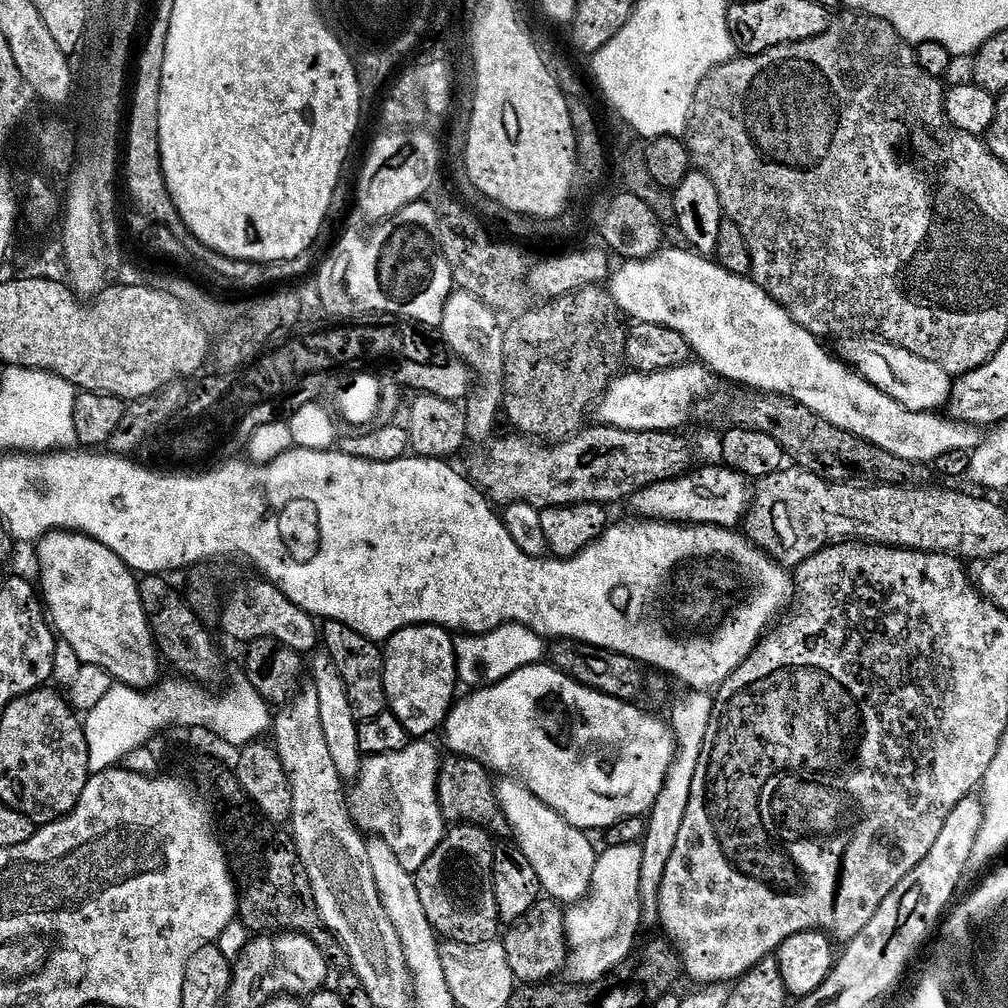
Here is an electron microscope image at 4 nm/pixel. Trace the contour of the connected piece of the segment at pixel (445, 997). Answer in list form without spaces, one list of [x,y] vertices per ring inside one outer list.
[[[375,834],[369,835],[367,841],[370,866],[382,906],[397,931],[397,938],[400,939],[399,949],[405,952],[408,969],[412,974],[414,1002],[434,1002],[434,996],[436,1002],[448,1002],[449,999],[454,1002],[450,986],[446,986],[446,974],[442,970],[441,941],[436,929],[432,927],[430,918],[426,918],[426,910],[422,910],[422,898],[418,898],[415,875],[410,871],[409,865],[400,860],[394,850],[390,850],[390,842]]]

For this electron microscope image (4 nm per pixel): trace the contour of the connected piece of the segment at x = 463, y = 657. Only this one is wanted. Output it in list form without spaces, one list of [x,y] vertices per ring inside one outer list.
[[[504,624],[483,634],[462,634],[455,640],[460,643],[456,649],[456,674],[468,688],[485,687],[504,680],[518,669],[526,665],[539,663],[546,652],[546,642],[543,637],[525,624]]]

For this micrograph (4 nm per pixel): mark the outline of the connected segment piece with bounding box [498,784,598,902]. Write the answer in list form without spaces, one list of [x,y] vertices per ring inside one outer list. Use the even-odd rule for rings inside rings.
[[[512,784],[499,785],[498,799],[500,810],[504,813],[507,827],[512,827],[514,842],[526,854],[526,862],[534,866],[534,874],[540,880],[540,887],[551,899],[557,902],[577,902],[589,895],[591,880],[594,878],[594,868],[597,859],[597,849],[592,849],[592,844],[587,840],[585,833],[576,828],[573,824],[567,824],[556,811],[550,806],[546,806],[527,787],[519,786],[515,788]]]

